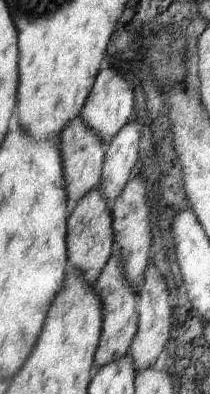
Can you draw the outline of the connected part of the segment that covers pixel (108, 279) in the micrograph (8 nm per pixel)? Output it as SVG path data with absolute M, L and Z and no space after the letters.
M109 255L101 274L92 284L94 295L100 300L102 308L102 321L97 348L93 353L92 368L97 368L109 364L111 361L119 360L127 352L131 339L136 331L136 294L137 290L130 287L121 274L122 265L118 262L116 255Z

